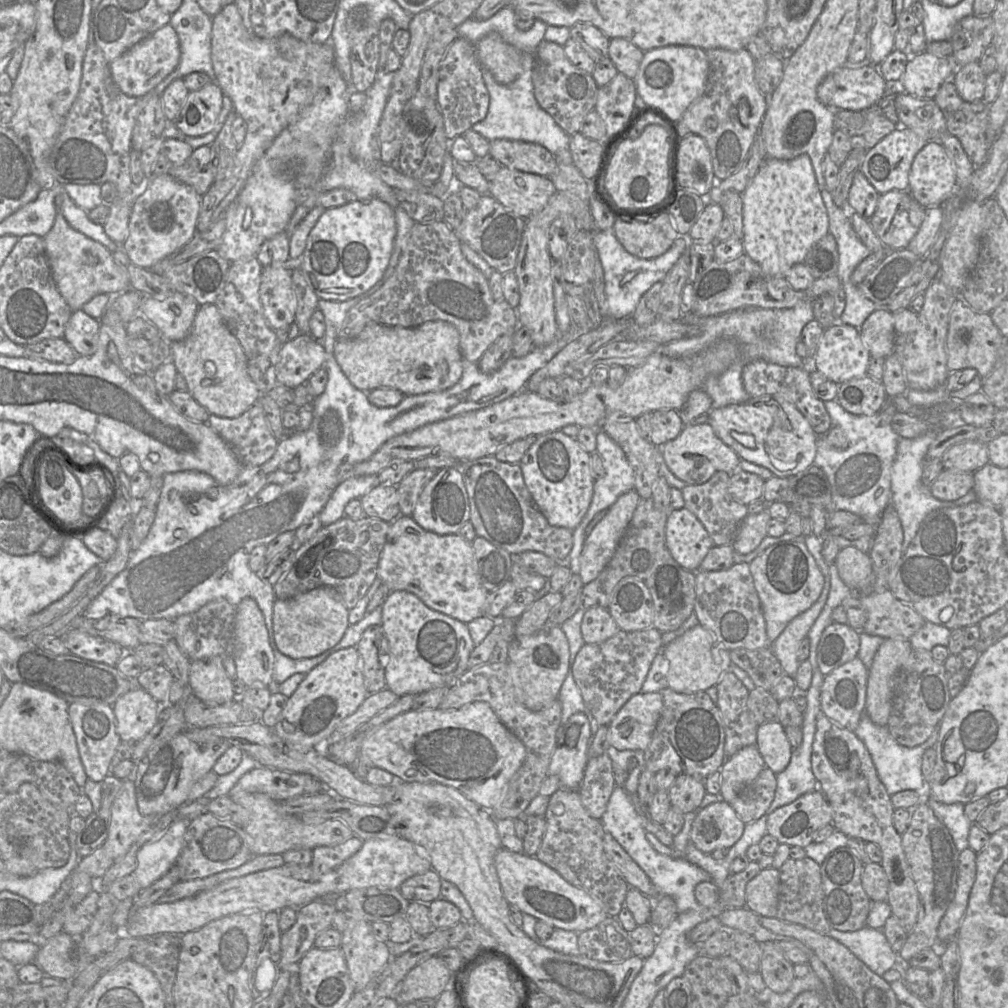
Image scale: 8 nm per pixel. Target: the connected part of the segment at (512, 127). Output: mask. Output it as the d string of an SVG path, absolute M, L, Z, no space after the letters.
M482 67L482 75L490 95L486 117L472 126L472 130L487 140L510 139L537 143L547 148L557 162L573 164L569 150L570 136L556 123L554 118L537 102L532 82L532 68L527 68L511 84L498 83L491 72Z

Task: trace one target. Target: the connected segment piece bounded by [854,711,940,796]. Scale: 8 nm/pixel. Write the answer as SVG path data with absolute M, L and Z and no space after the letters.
M864 711L854 733L865 744L872 758L879 779L885 786L887 793L892 796L897 792L904 790L925 791L928 784L922 774L922 757L927 749L935 748L939 731L940 725L937 726L931 736L919 746L902 746L892 737L887 726L879 726L873 723Z

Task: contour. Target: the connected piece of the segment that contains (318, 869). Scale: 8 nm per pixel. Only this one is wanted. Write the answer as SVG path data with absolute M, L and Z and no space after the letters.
M352 836L346 842L335 846L318 846L314 848L311 863L313 871L319 874L331 872L357 853L363 842L357 836Z

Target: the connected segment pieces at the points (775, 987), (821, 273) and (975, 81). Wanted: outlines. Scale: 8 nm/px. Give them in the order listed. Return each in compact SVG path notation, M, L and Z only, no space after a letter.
M775 942L761 943L760 974L766 987L775 993L785 993L791 986L794 965L786 959Z
M828 232L807 254L804 264L814 279L835 275L838 269L838 249L833 235Z
M972 62L957 67L950 80L953 81L959 96L971 103L982 100L986 77L978 62Z

